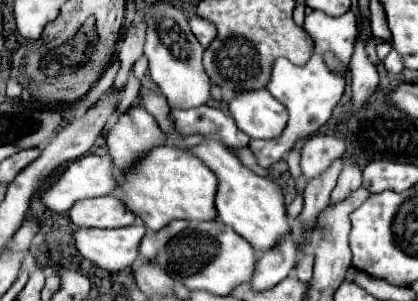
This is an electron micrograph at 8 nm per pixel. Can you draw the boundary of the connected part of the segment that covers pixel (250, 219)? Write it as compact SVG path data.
M206 137L206 143L190 151L196 157L204 159L206 165L214 169L214 173L218 173L218 197L216 197L218 219L230 225L238 235L246 237L246 241L250 241L258 253L272 251L280 243L280 239L290 233L282 189L270 177L258 177L250 169L246 169L238 161L238 157L214 137Z

